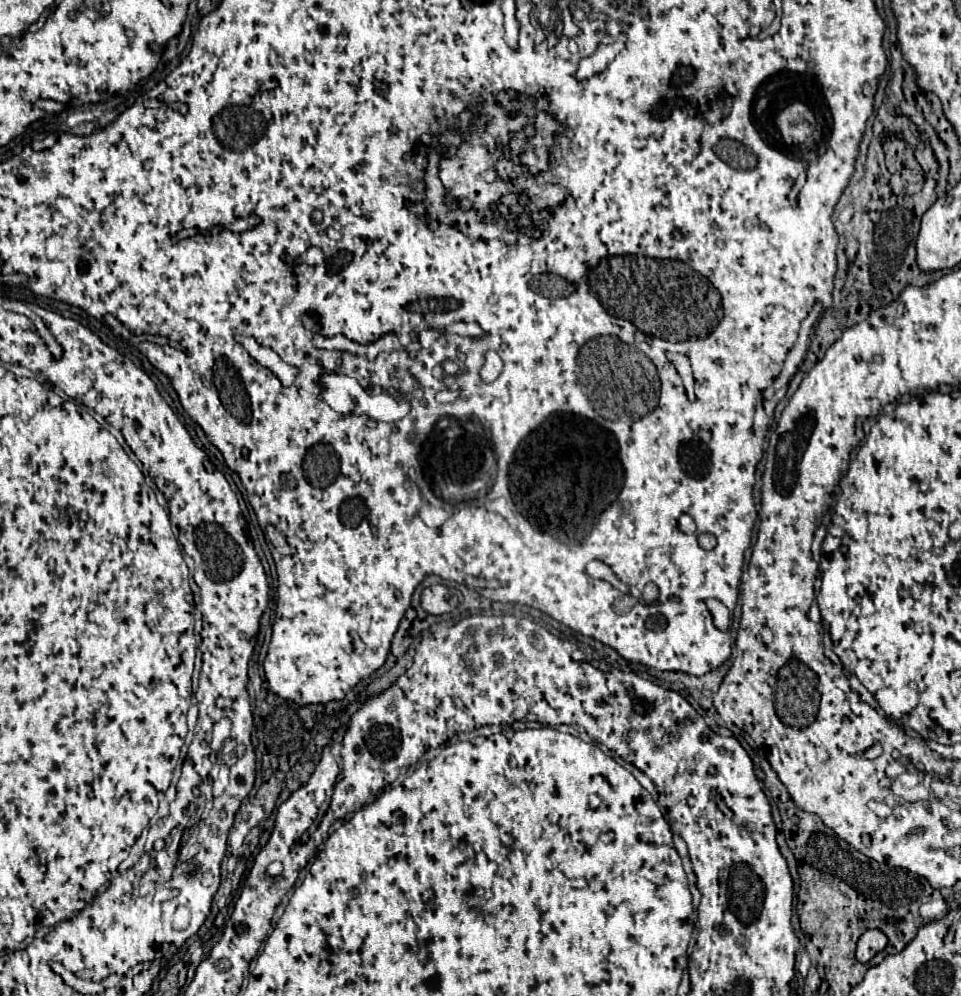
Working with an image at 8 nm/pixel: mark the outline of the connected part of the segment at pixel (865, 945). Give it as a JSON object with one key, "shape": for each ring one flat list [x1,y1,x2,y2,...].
{"shape":[[868,929,856,943,856,959,860,963,868,963,886,945,888,945,888,939,880,929]]}

